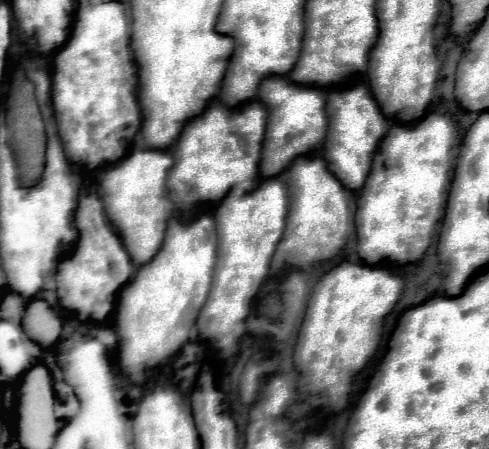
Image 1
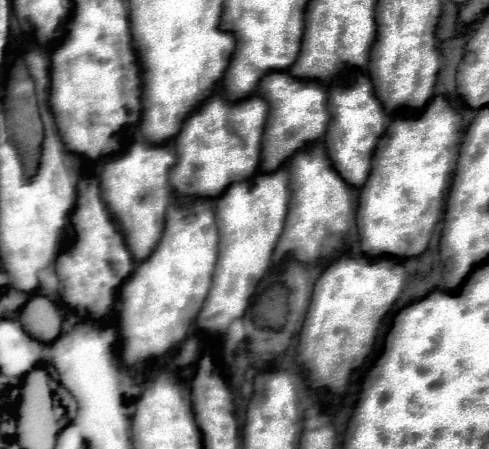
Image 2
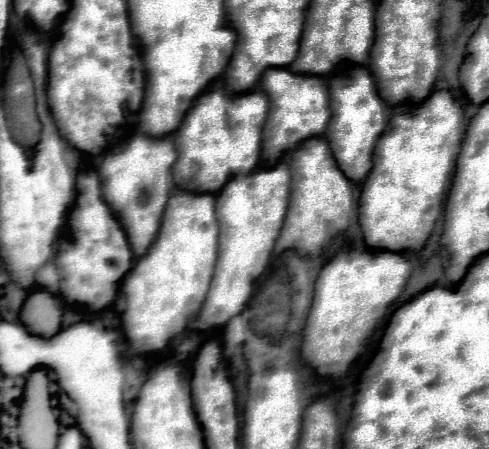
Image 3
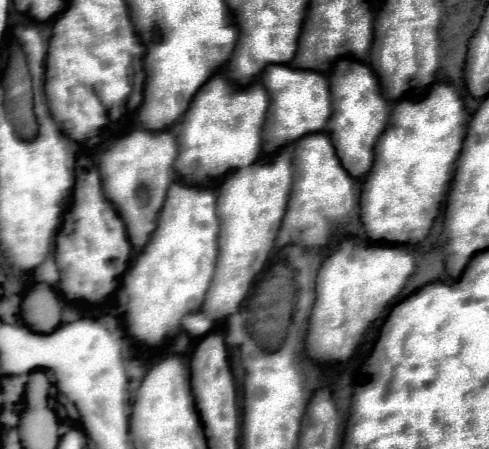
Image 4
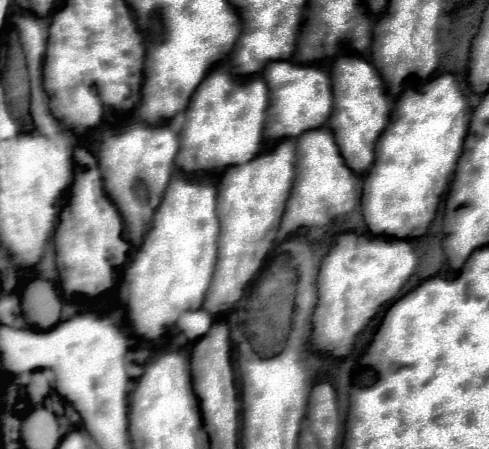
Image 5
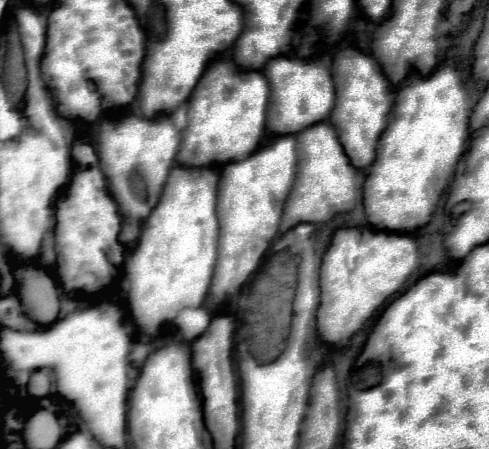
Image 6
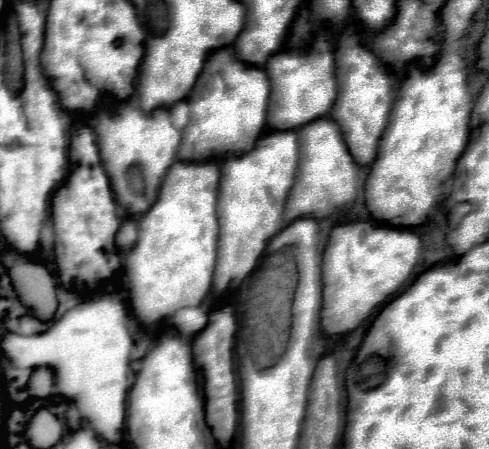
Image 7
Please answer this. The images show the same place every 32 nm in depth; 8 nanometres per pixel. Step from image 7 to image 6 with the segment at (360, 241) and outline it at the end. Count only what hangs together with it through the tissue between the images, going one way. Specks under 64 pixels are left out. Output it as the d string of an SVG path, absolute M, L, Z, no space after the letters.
M342 228L334 234L332 246L320 268L320 306L316 312L316 332L322 344L338 350L350 344L352 336L386 304L418 266L416 238L410 234L390 234L370 228Z

